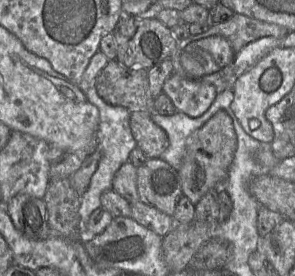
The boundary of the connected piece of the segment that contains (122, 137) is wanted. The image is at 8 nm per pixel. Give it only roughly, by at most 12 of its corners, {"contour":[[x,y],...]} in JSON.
{"contour":[[84,89],[99,110],[99,164],[80,197],[83,227],[137,146],[131,111]]}

